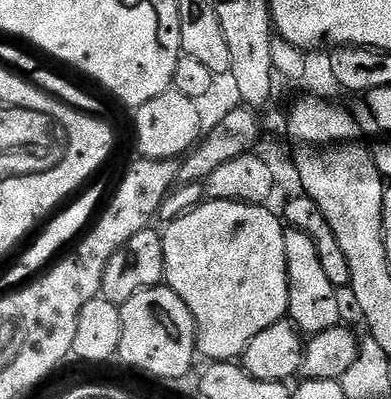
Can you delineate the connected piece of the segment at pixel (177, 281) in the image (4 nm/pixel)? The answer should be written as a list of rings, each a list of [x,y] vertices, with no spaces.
[[[211,200],[198,205],[188,214],[176,218],[171,224],[165,225],[162,232],[162,245],[164,246],[164,266],[166,267],[165,283],[176,293],[188,306],[188,310],[194,319],[194,327],[198,330],[197,351],[202,352],[210,362],[219,360],[237,361],[242,353],[246,351],[248,342],[260,334],[260,330],[268,330],[268,326],[278,324],[288,316],[288,270],[286,269],[286,255],[284,254],[284,234],[286,228],[283,221],[278,220],[269,212],[269,207],[260,204],[237,204],[227,200]]]

